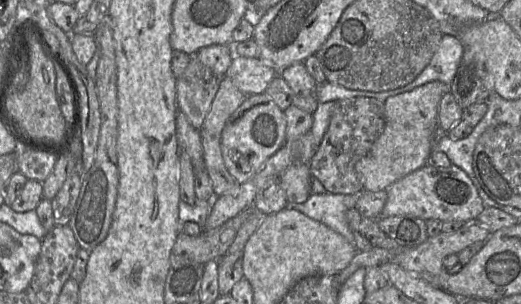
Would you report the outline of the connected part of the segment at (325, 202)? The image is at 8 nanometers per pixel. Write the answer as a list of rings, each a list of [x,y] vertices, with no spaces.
[[[325,191],[321,194],[311,194],[304,203],[289,205],[308,217],[326,225],[354,245],[354,235],[348,226],[346,213],[348,210],[355,208],[361,195],[362,192],[345,195]]]

